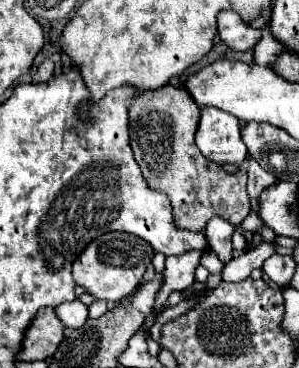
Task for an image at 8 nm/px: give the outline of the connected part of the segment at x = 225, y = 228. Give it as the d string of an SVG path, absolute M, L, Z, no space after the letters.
M217 216L213 220L209 220L209 224L205 228L211 250L215 250L223 262L231 260L231 250L233 250L231 236L233 236L233 232L235 232L235 226L231 226L229 222L225 222L223 218L217 218Z

